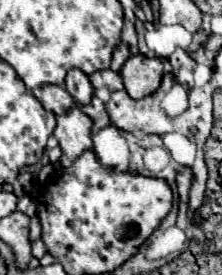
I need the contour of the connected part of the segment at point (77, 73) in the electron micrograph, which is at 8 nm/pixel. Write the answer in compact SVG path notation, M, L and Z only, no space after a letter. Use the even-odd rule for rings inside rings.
M72 68L66 76L66 90L80 102L80 104L88 104L92 100L94 88L92 82L88 78L88 74L84 74L78 68Z

